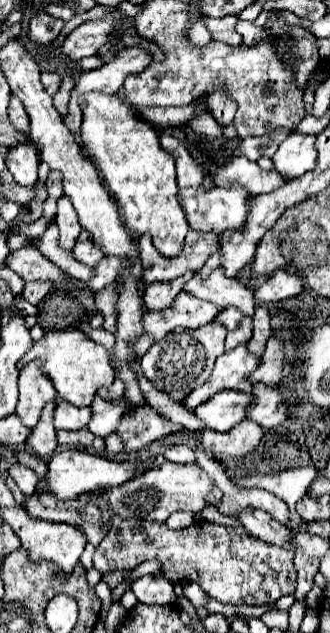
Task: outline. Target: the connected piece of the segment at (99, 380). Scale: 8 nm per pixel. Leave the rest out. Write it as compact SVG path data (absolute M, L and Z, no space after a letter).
M65 329L65 331L47 331L33 347L23 355L19 361L19 369L29 363L31 359L43 359L45 373L53 379L53 385L61 399L69 401L75 407L89 407L95 391L99 387L109 387L115 381L115 371L109 361L109 351L95 343L79 329Z

